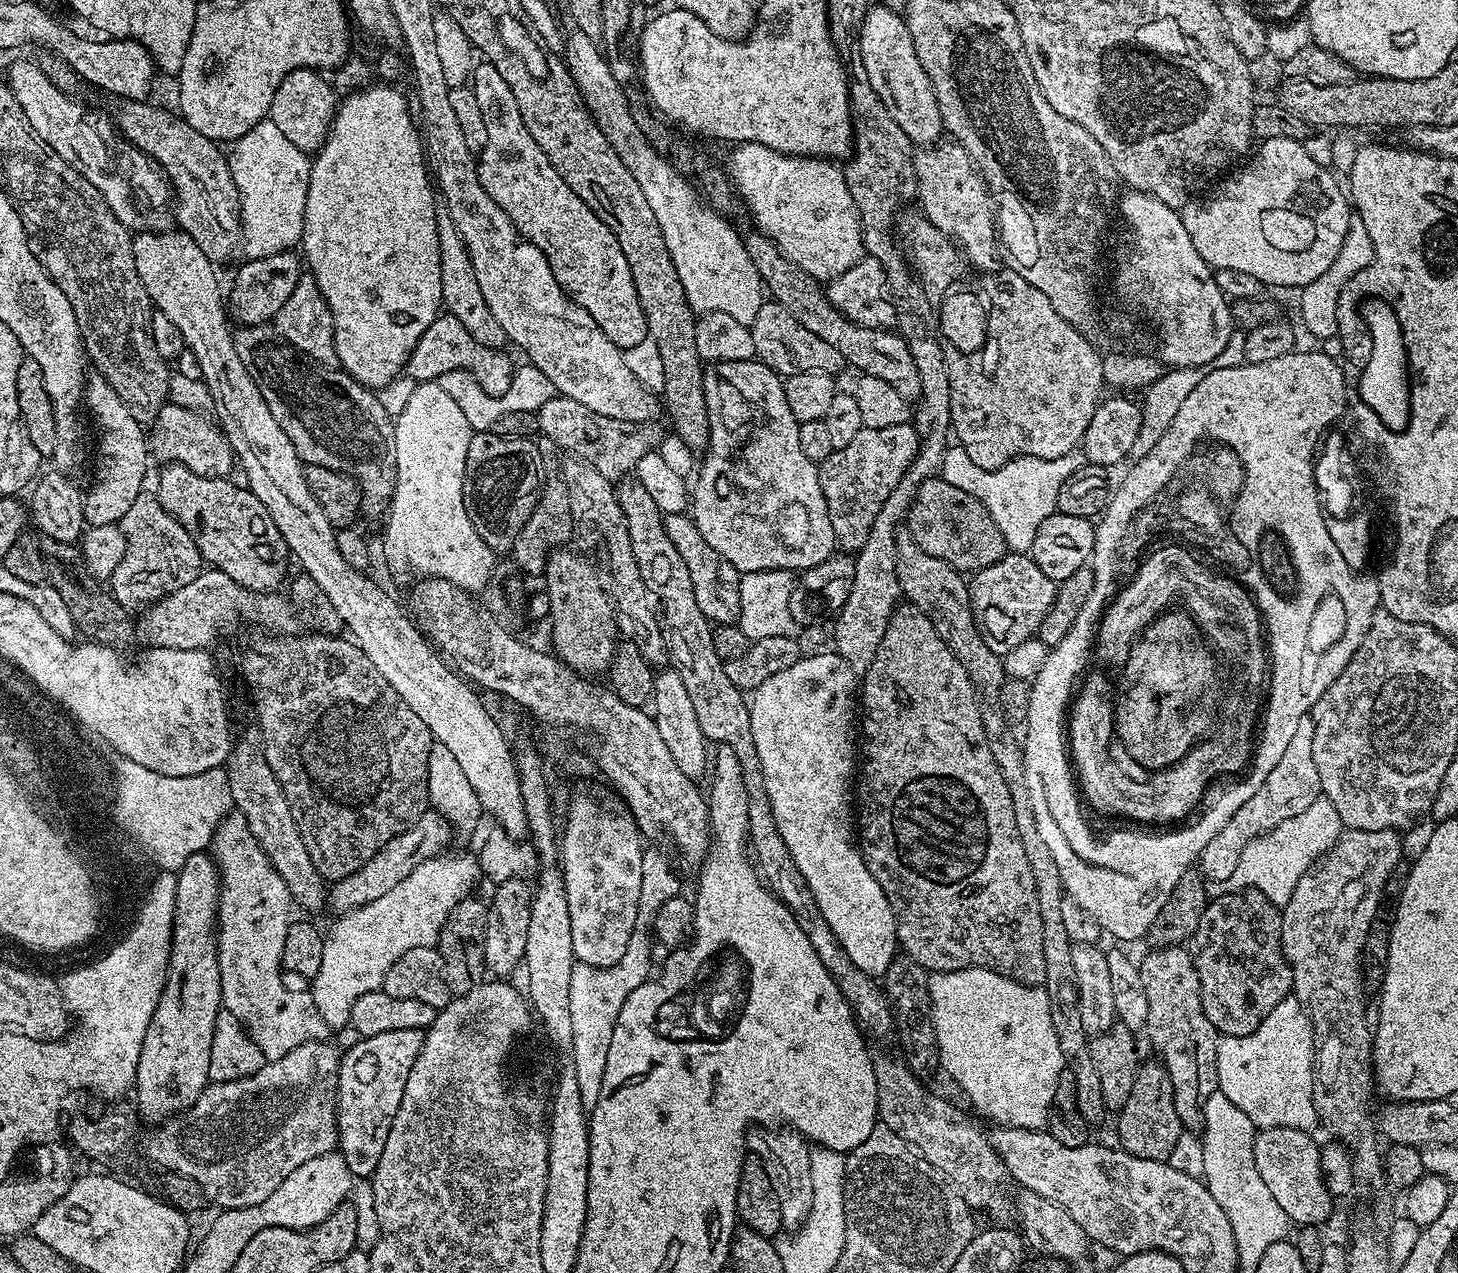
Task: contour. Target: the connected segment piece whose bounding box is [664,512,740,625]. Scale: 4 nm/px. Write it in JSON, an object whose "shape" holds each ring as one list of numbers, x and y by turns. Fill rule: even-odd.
{"shape":[[683,512,665,515,664,529,666,534,670,534,670,542,674,542,678,554,682,554,686,570,690,570,690,582,694,586,694,598,698,598,698,610,702,610,708,621,717,625,729,623,740,607,736,568,722,559,706,542,706,538,702,538,702,534,698,534,698,526,692,521,691,515]]}

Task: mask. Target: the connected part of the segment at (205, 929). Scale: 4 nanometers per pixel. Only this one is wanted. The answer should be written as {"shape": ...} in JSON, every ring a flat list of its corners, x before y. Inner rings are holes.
{"shape":[[207,851,195,852,176,873,176,909,172,923,172,949,168,955,168,976,164,979,164,989,158,998,154,1018,146,1026,146,1038,142,1038,142,1050,136,1057,135,1111,141,1117,159,1122,185,1112,202,1095,210,1081,210,1052,214,1039,215,1018,221,1010,220,967,216,953,218,921,216,905,220,902,220,871]]}

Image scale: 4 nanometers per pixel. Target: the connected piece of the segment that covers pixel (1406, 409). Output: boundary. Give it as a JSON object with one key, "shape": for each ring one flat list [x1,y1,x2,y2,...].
{"shape":[[1376,297,1361,301,1358,316,1363,327,1364,324,1366,326,1366,334,1371,338,1371,353,1359,378,1359,396,1366,406,1370,406,1378,414,1379,421,1388,430,1401,432,1409,425,1409,418,1412,417,1411,375,1408,371,1408,351,1405,348,1401,323,1398,322,1393,308]]}

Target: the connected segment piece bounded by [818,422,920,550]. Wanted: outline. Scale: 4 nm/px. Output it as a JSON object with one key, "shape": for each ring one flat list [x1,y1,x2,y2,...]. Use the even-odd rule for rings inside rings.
{"shape":[[909,422,881,428,864,427,847,446,836,449,830,454,830,458,826,458,818,465,822,494,826,498,826,510,830,510,830,526,834,526,836,542,841,549,859,550,863,546,874,526,874,518,878,518,886,498,890,498,894,486,898,486,902,474,906,474,919,449,920,436,916,432,915,423]]}

